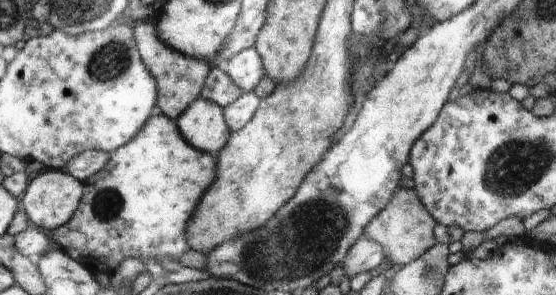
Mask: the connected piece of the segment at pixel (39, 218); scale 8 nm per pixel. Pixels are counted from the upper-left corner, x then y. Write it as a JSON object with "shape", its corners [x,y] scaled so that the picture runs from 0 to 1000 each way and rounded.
{"shape":[[[86,573],[85,583],[70,590],[50,617],[38,692],[54,759],[77,786],[90,790],[128,746],[147,664],[149,617],[117,580]]]}

